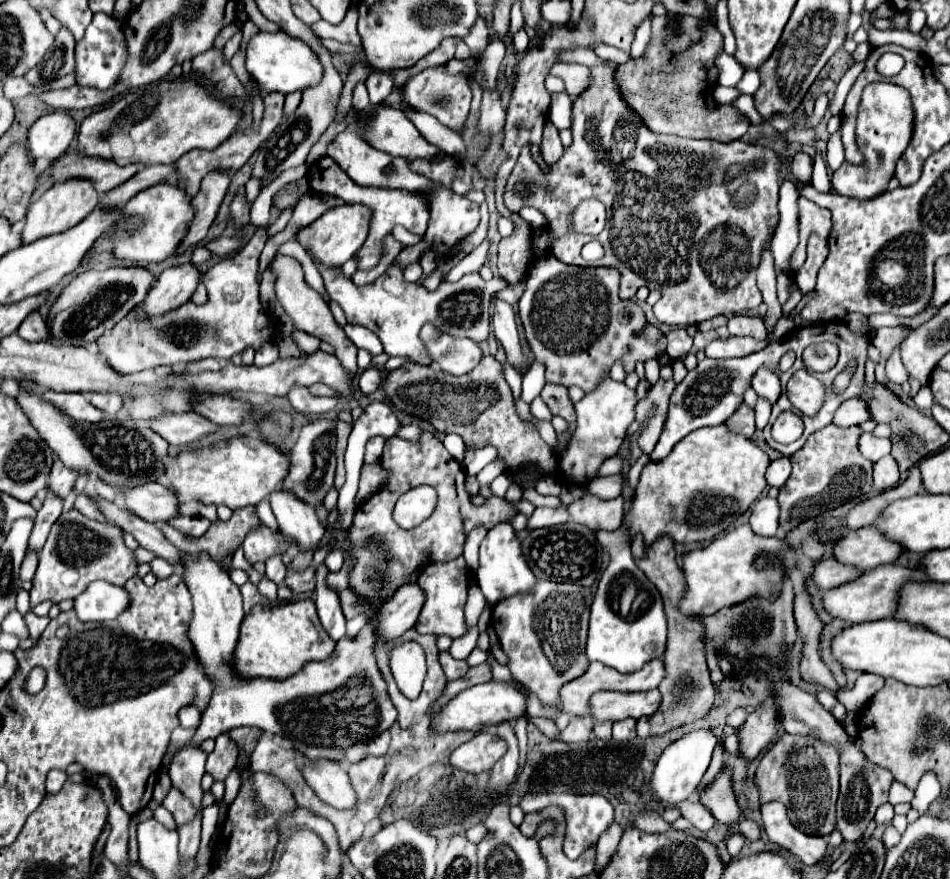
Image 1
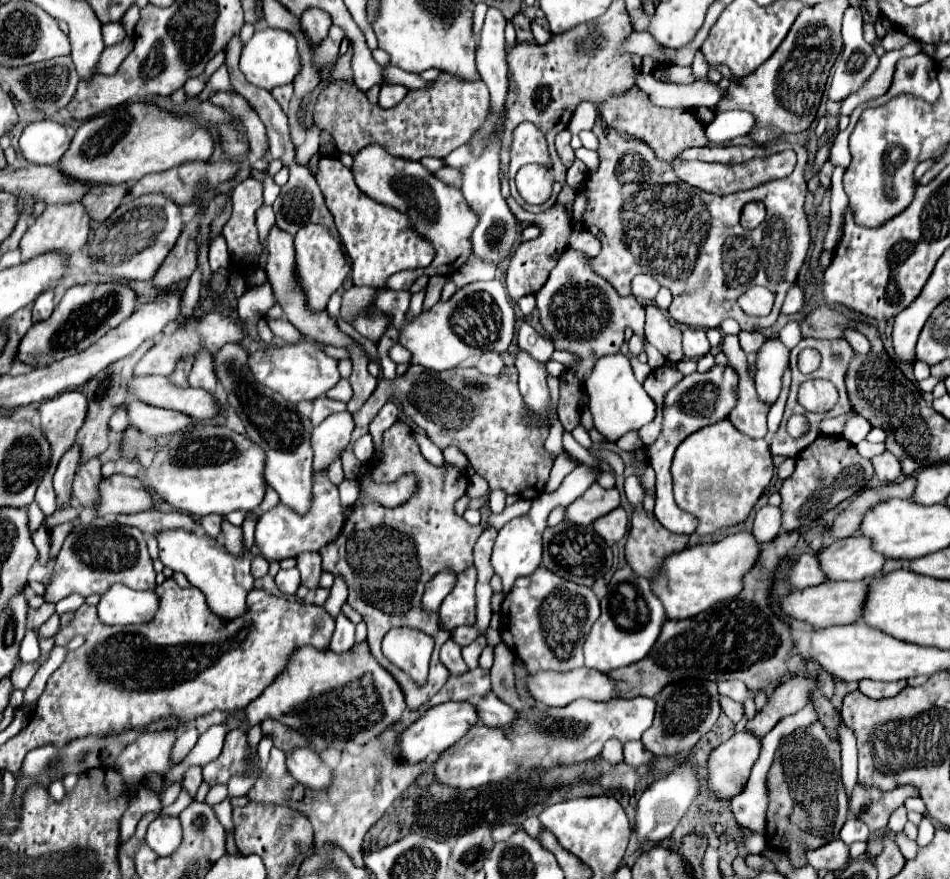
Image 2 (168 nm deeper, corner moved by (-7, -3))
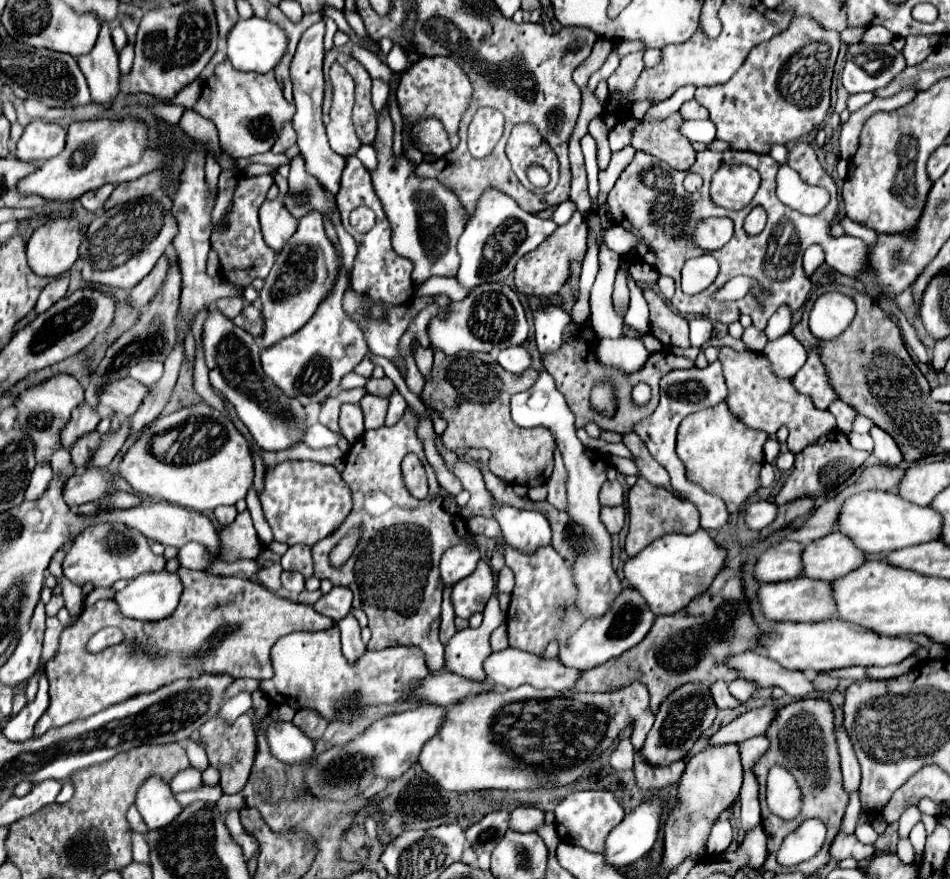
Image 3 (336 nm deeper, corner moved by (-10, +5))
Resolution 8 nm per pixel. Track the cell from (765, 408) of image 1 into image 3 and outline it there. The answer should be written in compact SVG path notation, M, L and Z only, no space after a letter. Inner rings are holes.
M792 333L780 337L780 341L768 341L762 353L772 363L772 369L776 371L776 375L788 377L788 379L792 379L798 373L798 369L802 369L802 365L806 363L804 347L800 345L800 341L792 337Z

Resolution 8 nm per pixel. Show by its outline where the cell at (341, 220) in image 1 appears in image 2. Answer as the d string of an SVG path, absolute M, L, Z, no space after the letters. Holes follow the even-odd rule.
M309 223L301 227L295 235L295 253L297 253L297 273L307 291L307 303L311 309L325 309L329 295L337 291L343 279L349 275L351 265L343 251L341 237L335 237L329 227L319 223Z

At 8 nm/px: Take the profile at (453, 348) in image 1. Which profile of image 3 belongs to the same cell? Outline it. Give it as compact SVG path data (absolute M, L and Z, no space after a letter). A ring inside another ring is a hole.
M518 345L518 347L508 347L508 349L500 351L498 361L500 361L500 365L502 365L506 371L520 375L520 373L524 373L524 371L530 367L532 357L530 357L530 353L528 353L524 347Z

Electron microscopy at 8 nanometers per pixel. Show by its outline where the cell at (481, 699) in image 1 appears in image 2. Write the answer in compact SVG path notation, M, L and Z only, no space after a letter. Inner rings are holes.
M453 701L453 703L431 707L419 721L415 721L405 733L401 733L399 753L401 757L405 757L405 761L411 761L411 763L423 761L427 759L427 755L441 755L445 749L457 743L475 723L479 723L479 713L477 713L477 707L469 701Z

